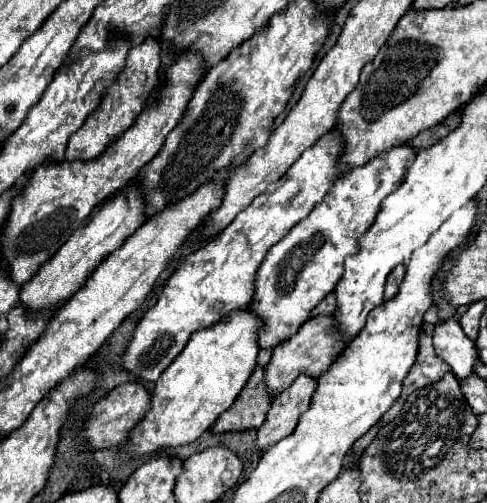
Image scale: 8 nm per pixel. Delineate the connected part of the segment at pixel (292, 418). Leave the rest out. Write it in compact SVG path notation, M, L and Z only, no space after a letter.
M301 374L287 390L283 390L277 398L273 398L269 414L263 426L257 430L259 450L267 450L269 446L287 438L295 430L299 416L309 408L315 388L317 388L317 380Z

